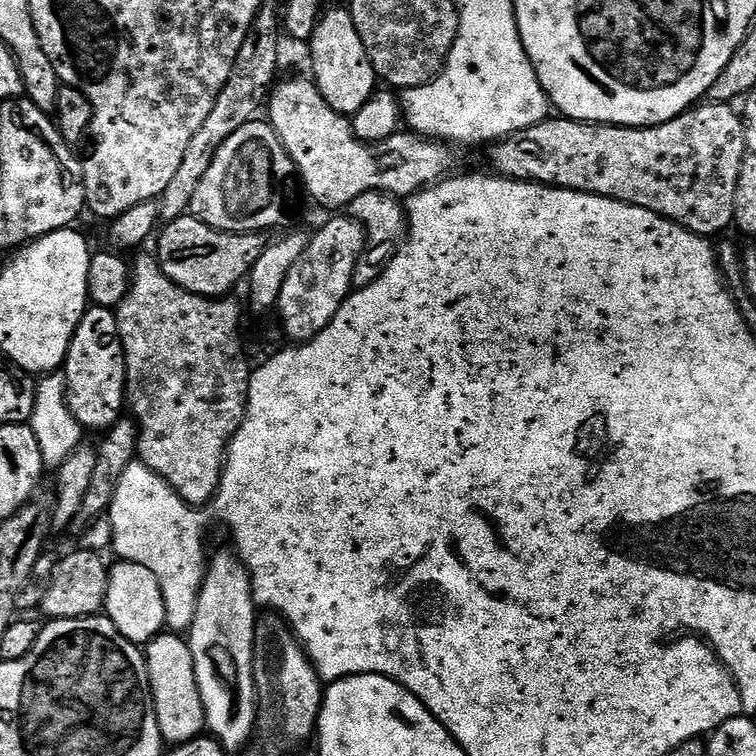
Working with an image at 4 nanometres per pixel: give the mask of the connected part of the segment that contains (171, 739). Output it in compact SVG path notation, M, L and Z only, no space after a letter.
M161 634L146 645L148 681L158 718L158 730L165 745L175 746L197 739L205 731L202 694L194 674L194 654L187 639L180 634Z

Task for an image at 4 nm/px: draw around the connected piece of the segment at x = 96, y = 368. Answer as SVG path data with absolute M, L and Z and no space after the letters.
M89 307L80 319L74 338L68 347L68 358L62 365L62 375L68 384L68 405L74 418L89 433L115 426L126 408L126 362L118 330L116 313L111 308Z

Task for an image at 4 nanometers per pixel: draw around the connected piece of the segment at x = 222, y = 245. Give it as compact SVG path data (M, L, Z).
M191 214L167 221L163 228L159 233L160 245L154 249L160 269L166 274L166 278L170 278L186 291L209 298L227 297L231 288L236 288L239 284L241 287L247 281L254 262L258 262L266 247L263 235L251 232L220 232L206 226Z

